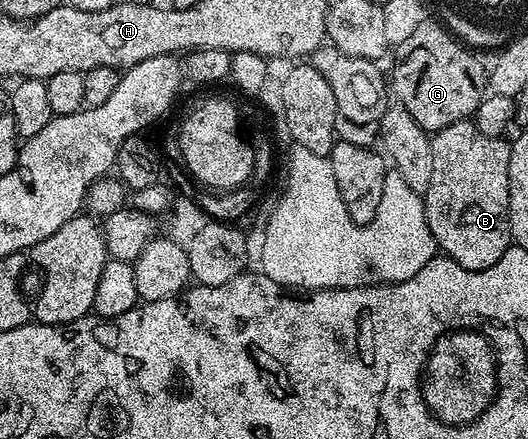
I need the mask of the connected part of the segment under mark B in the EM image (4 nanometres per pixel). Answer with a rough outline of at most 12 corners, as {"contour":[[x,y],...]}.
{"contour":[[473,120],[430,139],[439,250],[465,269],[511,248],[511,142]]}

